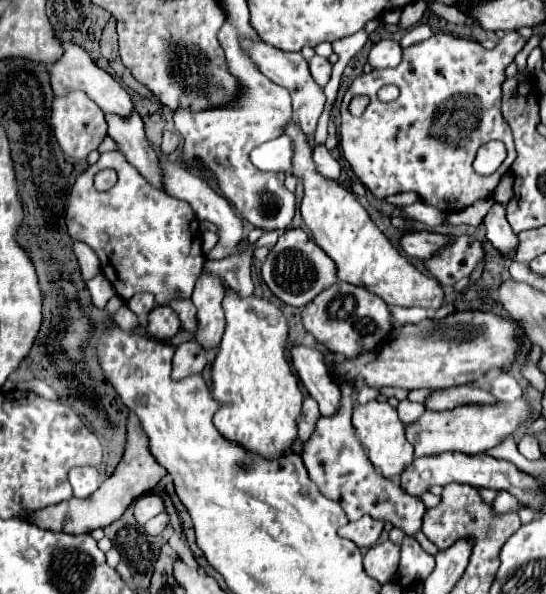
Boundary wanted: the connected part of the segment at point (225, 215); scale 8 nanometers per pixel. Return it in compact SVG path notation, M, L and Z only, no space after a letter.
M159 159L159 165L161 165L161 181L163 181L163 191L169 193L171 197L175 199L181 199L181 201L187 201L191 205L191 209L195 211L197 219L205 219L205 221L211 221L219 227L219 243L207 253L209 259L221 259L221 257L227 257L229 253L233 253L233 249L239 245L239 241L243 239L245 231L243 231L243 223L239 217L235 217L229 201L219 195L201 175L197 175L195 171L187 169L185 165L181 165L179 161L171 161L171 159Z

